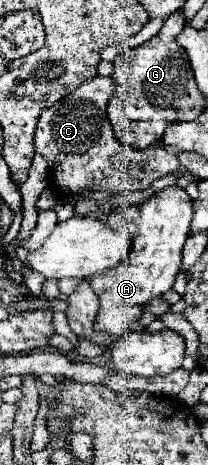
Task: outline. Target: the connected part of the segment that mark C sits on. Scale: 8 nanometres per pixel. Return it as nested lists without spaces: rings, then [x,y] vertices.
[[[95,76],[41,112],[35,130],[35,150],[47,160],[49,186],[55,190],[69,194],[69,190],[85,190],[85,186],[105,186],[105,190],[133,192],[145,190],[155,180],[179,170],[177,154],[169,154],[160,141],[147,150],[133,150],[117,142],[105,112],[113,90],[113,78]]]

